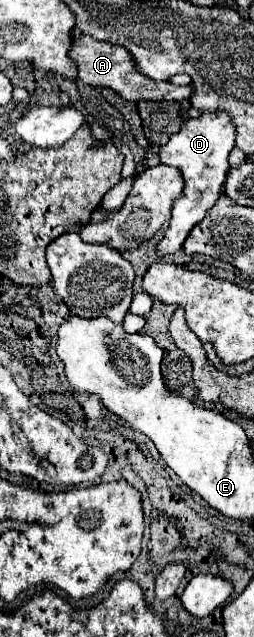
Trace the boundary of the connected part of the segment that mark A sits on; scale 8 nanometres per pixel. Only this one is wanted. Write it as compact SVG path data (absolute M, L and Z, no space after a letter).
M84 34L82 38L78 38L78 42L72 44L70 58L74 58L78 62L78 80L82 80L88 86L112 88L122 98L132 100L132 102L140 102L140 100L188 100L194 94L192 84L176 86L172 82L158 82L158 80L144 76L138 70L134 56L126 48L122 48L118 44L114 46L110 42L100 42L88 34Z

